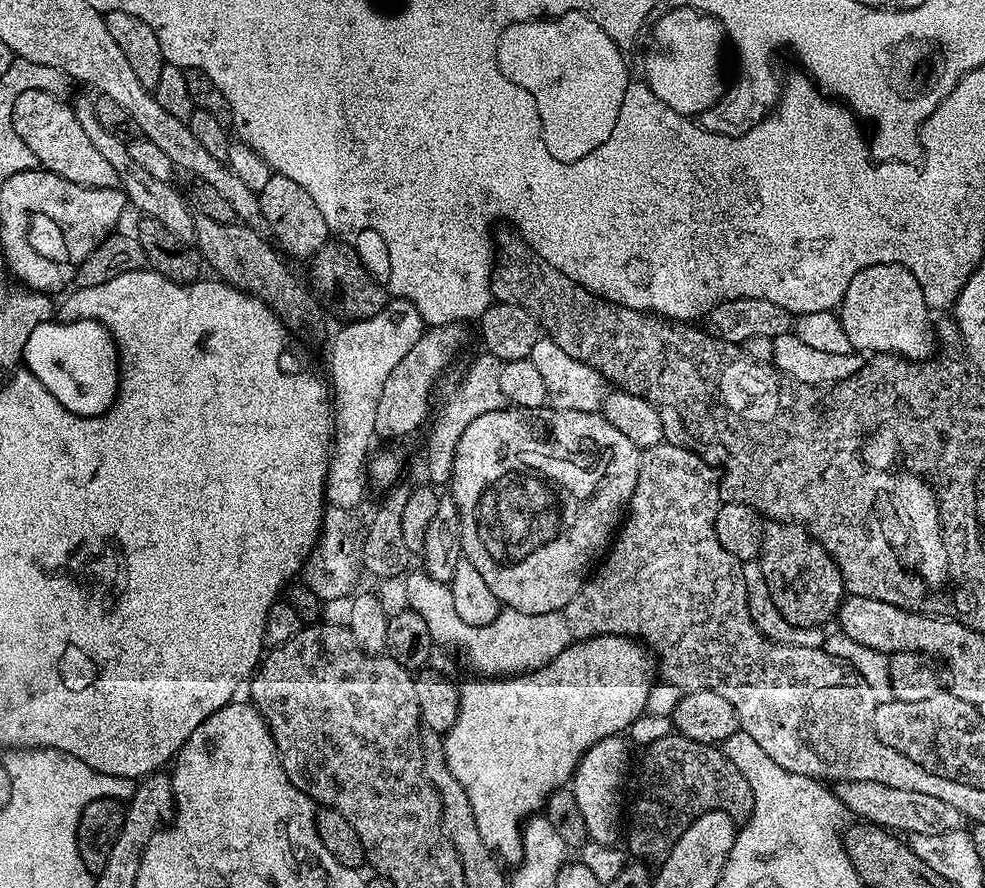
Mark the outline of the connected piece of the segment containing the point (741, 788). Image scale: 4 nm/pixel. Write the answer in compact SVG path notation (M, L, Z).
M673 734L658 738L658 742L643 749L644 761L640 764L640 789L636 792L636 801L632 804L632 821L628 824L628 848L635 859L652 866L663 864L665 858L674 850L683 829L689 828L701 812L724 812L737 822L747 821L752 814L752 787L746 778L726 758L726 754L714 744L694 742L690 738Z

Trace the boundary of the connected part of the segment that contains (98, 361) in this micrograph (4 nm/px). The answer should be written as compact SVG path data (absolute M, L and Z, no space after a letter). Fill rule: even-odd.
M64 320L59 322L60 324L56 323L39 324L31 332L30 338L26 341L24 347L23 367L32 372L34 378L38 378L38 382L42 382L42 386L46 386L46 390L50 390L50 394L54 394L54 398L58 398L58 402L62 402L62 406L66 406L66 410L70 410L75 416L101 416L102 413L111 408L112 403L116 400L116 393L120 390L120 356L116 352L114 338L108 333L108 328L102 326L96 320Z

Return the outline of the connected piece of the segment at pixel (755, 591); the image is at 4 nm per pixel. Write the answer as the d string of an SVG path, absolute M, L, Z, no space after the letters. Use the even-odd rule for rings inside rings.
M745 563L743 570L746 590L748 591L750 618L754 622L754 626L758 626L758 630L767 640L773 640L779 644L789 644L790 646L802 646L803 648L823 648L825 652L828 652L834 658L846 661L858 674L862 674L862 678L866 678L866 682L878 693L881 701L893 699L888 656L885 653L874 650L870 646L862 646L858 642L854 642L854 638L843 634L828 636L824 640L825 629L823 627L803 628L786 622L786 618L782 618L782 614L778 614L778 606L774 606L772 593L768 591L759 563Z

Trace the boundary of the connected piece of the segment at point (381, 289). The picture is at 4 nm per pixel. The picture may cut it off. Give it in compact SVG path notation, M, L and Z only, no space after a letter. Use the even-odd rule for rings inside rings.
M329 238L318 250L315 256L311 257L312 280L311 287L317 297L326 299L332 303L332 308L340 316L345 316L345 321L365 320L378 310L382 310L388 303L390 296L385 285L380 284L368 273L364 260L344 241L344 238ZM325 296L325 297L324 297Z

